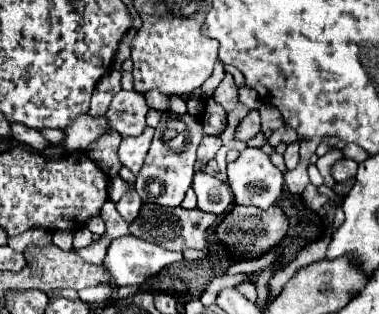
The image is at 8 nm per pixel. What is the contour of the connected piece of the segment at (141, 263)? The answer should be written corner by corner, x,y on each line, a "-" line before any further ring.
125,235
109,243
103,267
115,285
141,285
179,261
183,261
181,251
167,251
155,243

